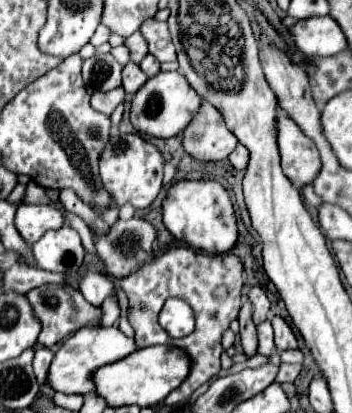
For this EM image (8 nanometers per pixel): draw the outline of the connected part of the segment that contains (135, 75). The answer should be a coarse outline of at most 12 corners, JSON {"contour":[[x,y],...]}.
{"contour":[[137,63],[123,67],[123,89],[135,95],[147,77]]}

